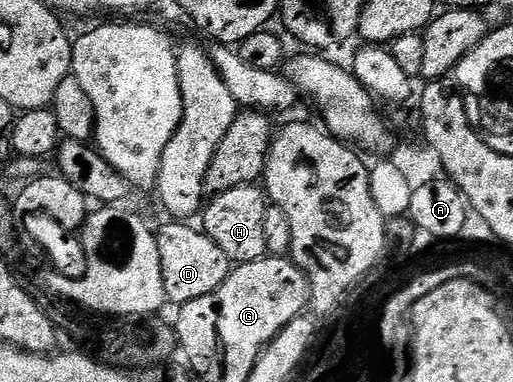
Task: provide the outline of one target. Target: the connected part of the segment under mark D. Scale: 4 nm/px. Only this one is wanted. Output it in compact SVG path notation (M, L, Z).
M169 223L173 225L165 225L162 229L156 230L157 246L159 247L159 263L163 271L163 287L165 288L165 300L174 306L180 307L191 303L191 299L203 299L203 295L211 295L211 291L215 291L222 283L229 278L231 262L227 259L227 255L223 255L223 251L219 251L219 247L215 247L215 243L200 228L192 229L189 223Z

